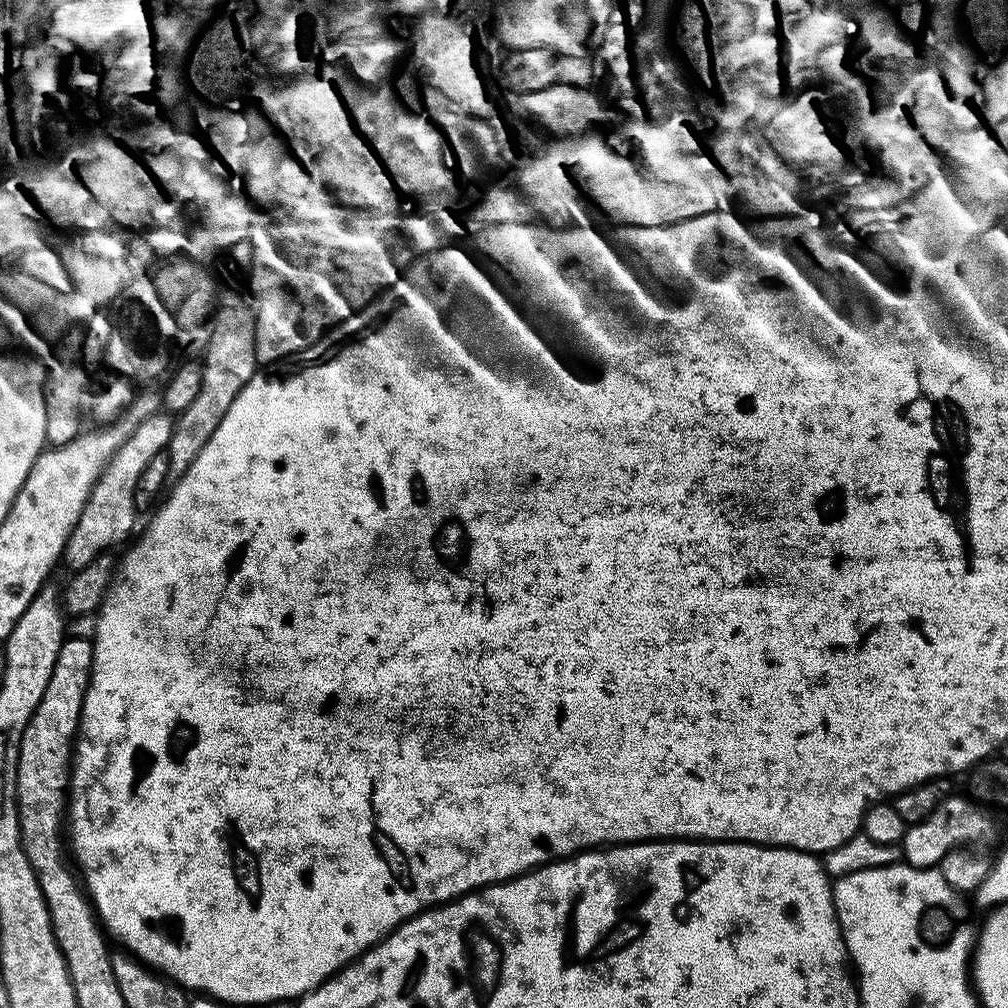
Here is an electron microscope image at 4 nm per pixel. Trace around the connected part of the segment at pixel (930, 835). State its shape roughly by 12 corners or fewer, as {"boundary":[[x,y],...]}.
{"boundary":[[972,798],[943,800],[905,827],[903,859],[935,868],[996,840],[996,820]]}

